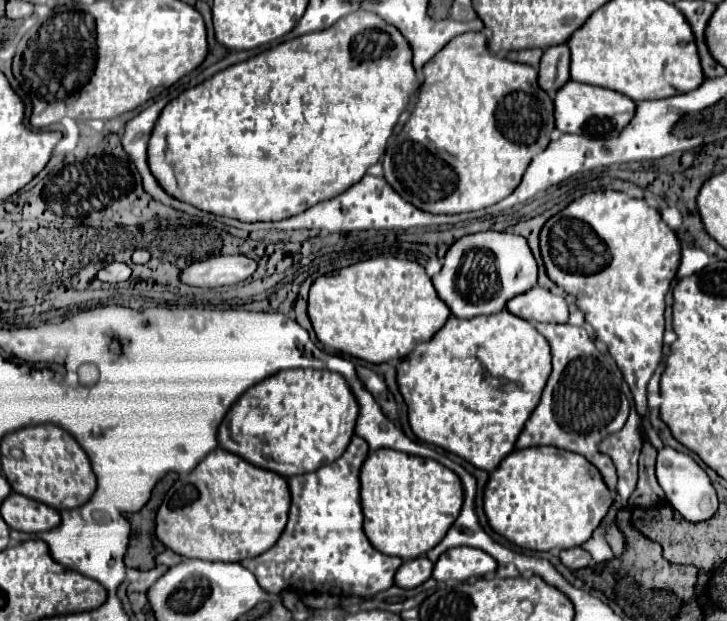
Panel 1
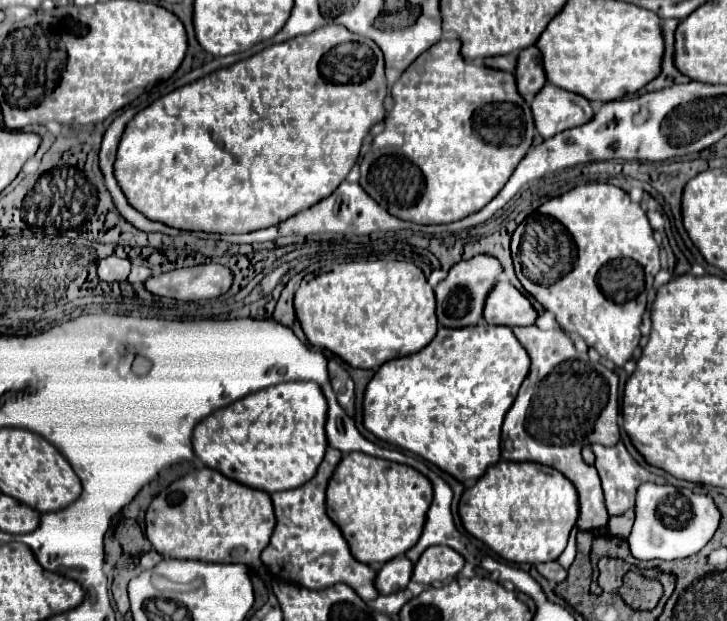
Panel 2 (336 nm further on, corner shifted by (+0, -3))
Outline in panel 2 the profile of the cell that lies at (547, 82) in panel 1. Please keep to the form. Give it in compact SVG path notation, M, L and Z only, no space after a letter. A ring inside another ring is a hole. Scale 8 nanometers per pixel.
M535 45L519 53L515 77L517 77L517 89L527 103L531 103L535 95L545 87L547 79L545 79L545 71L541 63L541 51Z

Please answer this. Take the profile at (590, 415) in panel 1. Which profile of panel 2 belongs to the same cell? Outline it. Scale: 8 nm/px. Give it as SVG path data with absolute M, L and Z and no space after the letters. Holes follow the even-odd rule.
M529 325L513 327L513 333L531 357L531 371L523 381L513 407L505 415L501 455L507 461L537 461L559 469L573 481L579 493L581 511L577 527L593 531L607 525L609 515L603 505L599 475L583 461L581 449L587 443L619 443L619 379L613 369L607 369L601 363L599 367L591 365L589 355L577 351L563 329L541 331L537 325ZM569 391L573 391L575 397L571 397ZM577 391L583 393L577 395Z

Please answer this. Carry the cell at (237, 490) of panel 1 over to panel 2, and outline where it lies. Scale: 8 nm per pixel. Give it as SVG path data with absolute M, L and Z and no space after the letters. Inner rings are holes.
M203 467L163 489L149 505L145 533L157 553L175 559L199 559L219 563L261 565L259 555L267 547L273 529L273 503L265 491L243 487L223 473Z

